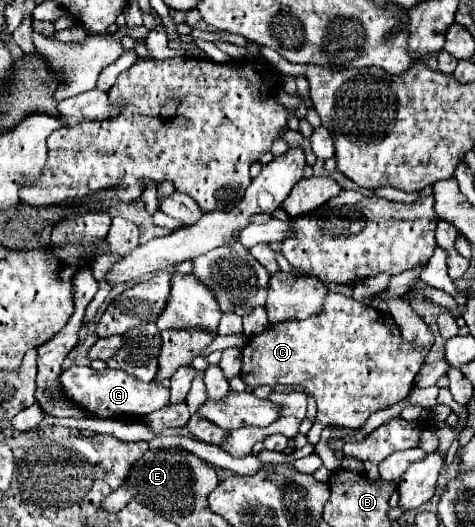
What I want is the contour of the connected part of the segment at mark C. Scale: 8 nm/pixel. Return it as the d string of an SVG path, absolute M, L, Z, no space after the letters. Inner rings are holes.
M330 294L324 304L322 316L310 320L288 320L270 324L260 336L254 336L242 348L242 370L240 378L246 386L306 386L308 394L316 396L318 402L318 418L322 418L322 426L340 424L346 428L360 428L366 424L370 414L390 408L408 398L414 388L414 378L422 368L430 346L418 348L402 340L402 336L394 336L384 324L384 314L372 306L360 304L356 300L344 298L342 294Z

